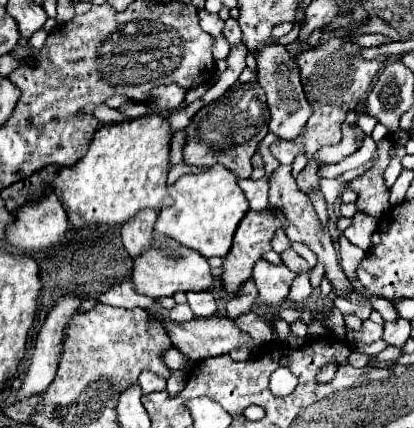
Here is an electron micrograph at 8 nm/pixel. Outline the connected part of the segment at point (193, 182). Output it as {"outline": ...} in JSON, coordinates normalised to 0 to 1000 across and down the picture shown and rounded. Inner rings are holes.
{"outline":[[[517,388],[498,402],[449,407],[430,416],[430,425],[406,435],[406,453],[415,458],[420,477],[382,500],[372,542],[406,551],[440,575],[478,584],[493,603],[541,603],[560,575],[560,551],[575,519],[599,491],[599,467],[570,421],[575,416],[541,388]]]}

